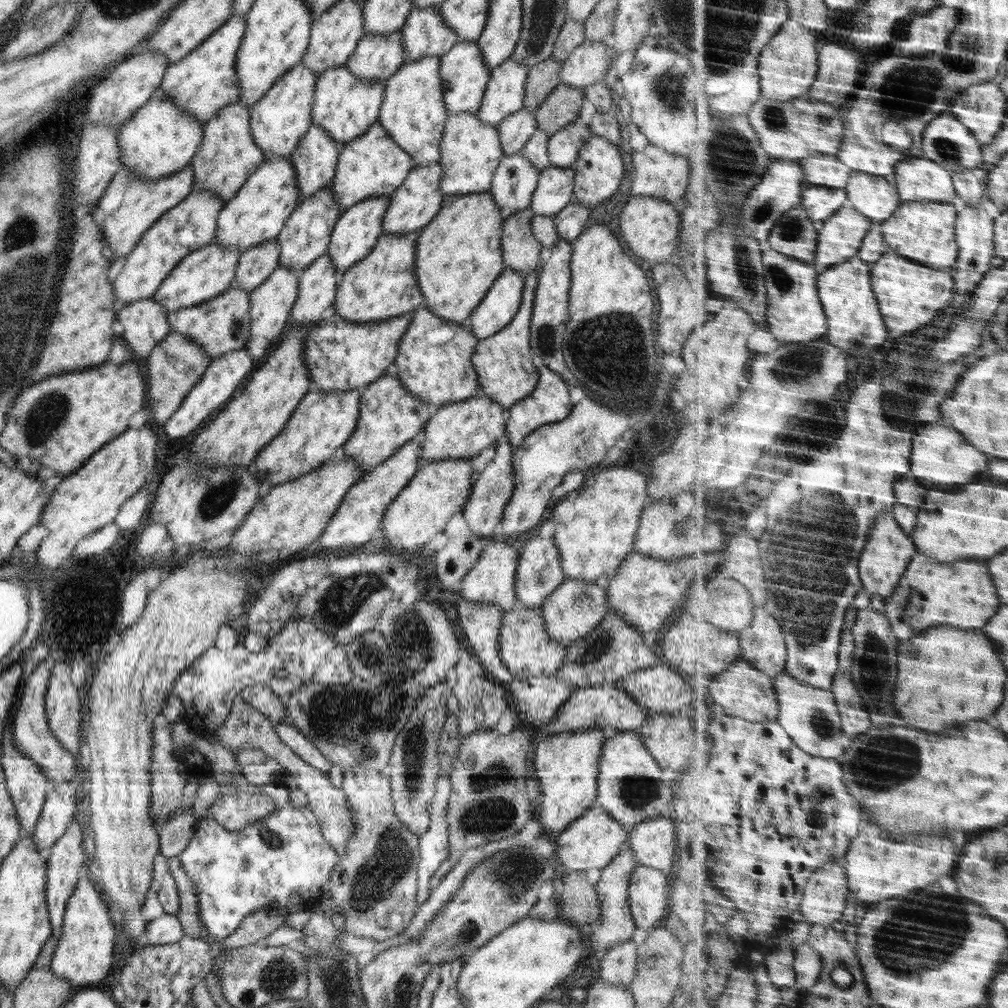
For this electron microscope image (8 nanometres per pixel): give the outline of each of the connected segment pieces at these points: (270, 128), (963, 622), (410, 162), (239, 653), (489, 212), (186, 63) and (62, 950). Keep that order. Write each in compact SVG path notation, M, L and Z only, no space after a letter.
M301 62L291 68L266 91L266 94L250 108L250 133L256 147L264 152L265 161L290 157L310 125L317 74Z
M921 552L911 562L895 595L887 598L886 614L902 642L940 625L983 630L1003 607L986 562L942 564Z
M377 120L366 133L340 148L336 176L330 182L336 203L344 212L370 197L388 197L415 167L414 159L390 139L390 134L384 131L384 127Z
M290 618L283 625L278 634L267 638L252 628L244 638L246 648L236 646L238 633L229 624L220 626L215 647L192 662L172 688L172 695L177 696L184 707L182 720L192 731L211 739L215 730L225 724L234 697L252 684L267 685L286 706L290 694L300 686L309 683L348 685L353 680L355 675L340 643L304 618Z
M488 191L472 195L444 195L442 208L419 231L417 238L416 279L425 298L425 307L433 314L450 322L466 323L471 312L500 277L505 270L501 249L504 216Z
M232 14L216 32L200 46L174 64L166 67L159 90L184 112L205 124L221 108L239 100L239 82L236 74L236 53L246 28L245 14Z
M84 873L66 904L62 934L53 952L50 968L56 976L69 980L75 988L104 984L112 973L110 969L118 929L112 925L105 902L91 876Z

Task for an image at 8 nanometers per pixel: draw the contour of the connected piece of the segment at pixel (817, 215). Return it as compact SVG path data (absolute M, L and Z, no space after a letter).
M813 185L804 192L804 204L819 224L831 219L841 208L850 205L848 190L840 187Z

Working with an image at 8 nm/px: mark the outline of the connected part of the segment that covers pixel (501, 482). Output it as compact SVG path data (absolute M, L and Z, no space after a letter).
M507 433L502 435L496 442L496 455L486 464L484 471L478 473L474 482L471 484L471 491L463 506L463 516L470 530L476 536L491 540L492 531L496 524L501 521L505 504L511 497L514 481L512 468L513 448L510 446Z

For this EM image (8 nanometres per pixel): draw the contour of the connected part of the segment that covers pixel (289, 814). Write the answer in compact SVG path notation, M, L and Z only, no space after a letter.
M234 772L231 782L220 785L220 794L226 795L232 788L248 793L268 795L273 802L273 811L263 816L258 822L249 824L238 832L230 832L220 826L209 811L199 819L192 840L177 857L182 863L183 871L192 880L198 893L197 908L199 917L207 930L205 941L213 945L230 936L248 914L265 906L279 904L289 910L311 910L322 898L330 895L330 878L332 869L340 862L341 856L326 842L321 831L321 823L310 807L295 808L290 803L287 787L269 782L262 786L250 784L246 777Z

